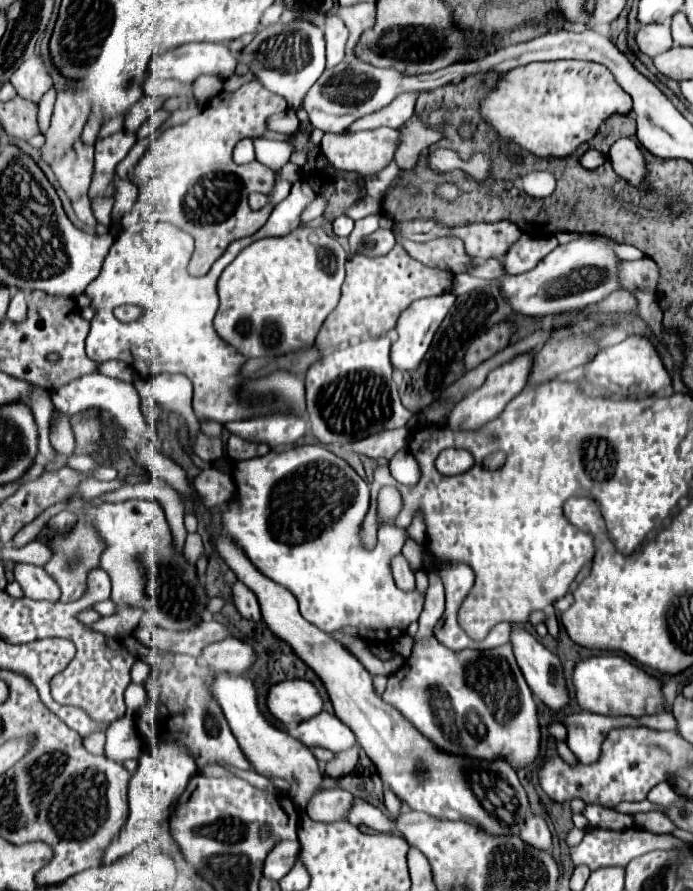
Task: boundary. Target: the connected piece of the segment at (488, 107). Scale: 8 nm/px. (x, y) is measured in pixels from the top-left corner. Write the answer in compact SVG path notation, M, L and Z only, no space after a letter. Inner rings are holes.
M584 60L532 62L518 66L502 74L496 86L480 100L482 120L498 134L494 148L504 150L508 144L516 144L538 158L564 158L574 154L584 142L598 134L600 126L614 112L628 114L630 110L630 94L616 84L610 70L602 64Z

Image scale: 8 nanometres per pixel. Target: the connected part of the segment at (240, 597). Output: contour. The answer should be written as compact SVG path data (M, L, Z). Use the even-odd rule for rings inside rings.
M236 580L232 584L232 598L234 598L234 604L238 608L238 612L246 618L246 620L252 620L252 622L258 622L262 616L260 616L260 604L258 604L258 598L254 596L254 592L242 584L240 580Z

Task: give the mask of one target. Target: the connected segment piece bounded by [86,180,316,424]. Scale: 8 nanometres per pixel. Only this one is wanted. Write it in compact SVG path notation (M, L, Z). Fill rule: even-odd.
M304 180L292 184L292 192L270 214L268 222L252 236L234 240L228 250L214 262L210 272L202 278L194 278L188 274L186 264L194 250L194 238L180 230L174 224L156 222L146 224L138 222L126 228L118 240L112 244L102 272L98 278L88 284L86 294L96 308L96 316L90 322L90 334L86 338L86 354L96 362L106 360L122 360L134 366L136 372L142 372L138 364L138 356L146 362L152 372L168 372L168 374L184 374L194 384L194 414L200 422L232 422L246 420L254 416L262 416L268 412L304 412L304 384L288 372L274 372L268 378L260 380L242 380L238 376L240 366L244 364L244 356L238 356L230 344L226 344L212 328L212 318L218 310L218 294L216 282L222 270L238 256L238 252L268 236L286 236L302 224L302 212L316 198L316 192ZM134 304L142 308L142 316L134 322L120 322L112 310L116 306Z

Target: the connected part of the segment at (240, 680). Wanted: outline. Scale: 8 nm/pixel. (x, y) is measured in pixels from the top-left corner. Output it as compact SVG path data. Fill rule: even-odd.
M214 674L214 680L210 682L210 696L212 700L222 708L224 718L236 736L240 748L246 752L250 764L254 764L254 770L264 776L282 776L292 780L290 796L300 806L306 808L308 798L320 788L322 772L318 762L314 760L314 754L310 748L306 748L302 742L294 740L288 732L278 730L260 710L258 706L258 688L256 682L244 676L236 674Z

